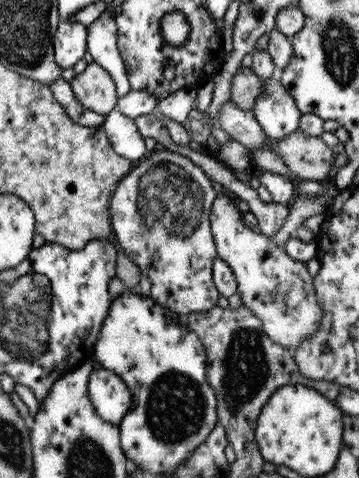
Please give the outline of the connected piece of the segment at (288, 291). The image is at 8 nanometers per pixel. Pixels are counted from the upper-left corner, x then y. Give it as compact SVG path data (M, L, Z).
M216 194L209 213L216 256L231 269L233 277L235 277L236 291L241 297L241 305L247 307L251 311L251 315L261 321L261 328L265 336L271 338L275 345L279 345L292 353L299 347L303 338L308 338L320 325L321 308L315 300L312 277L307 273L306 263L293 260L285 252L284 245L275 245L275 243L269 241L268 236L251 231L244 224L241 214L237 206L233 205L228 197Z

